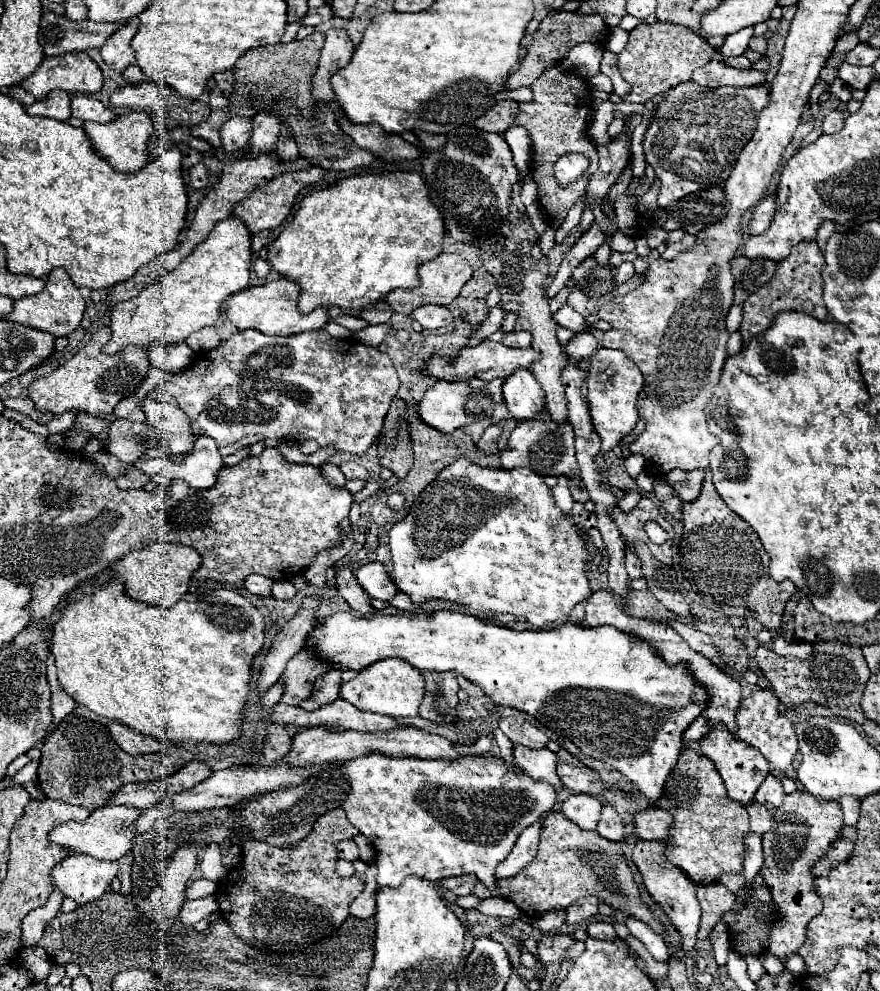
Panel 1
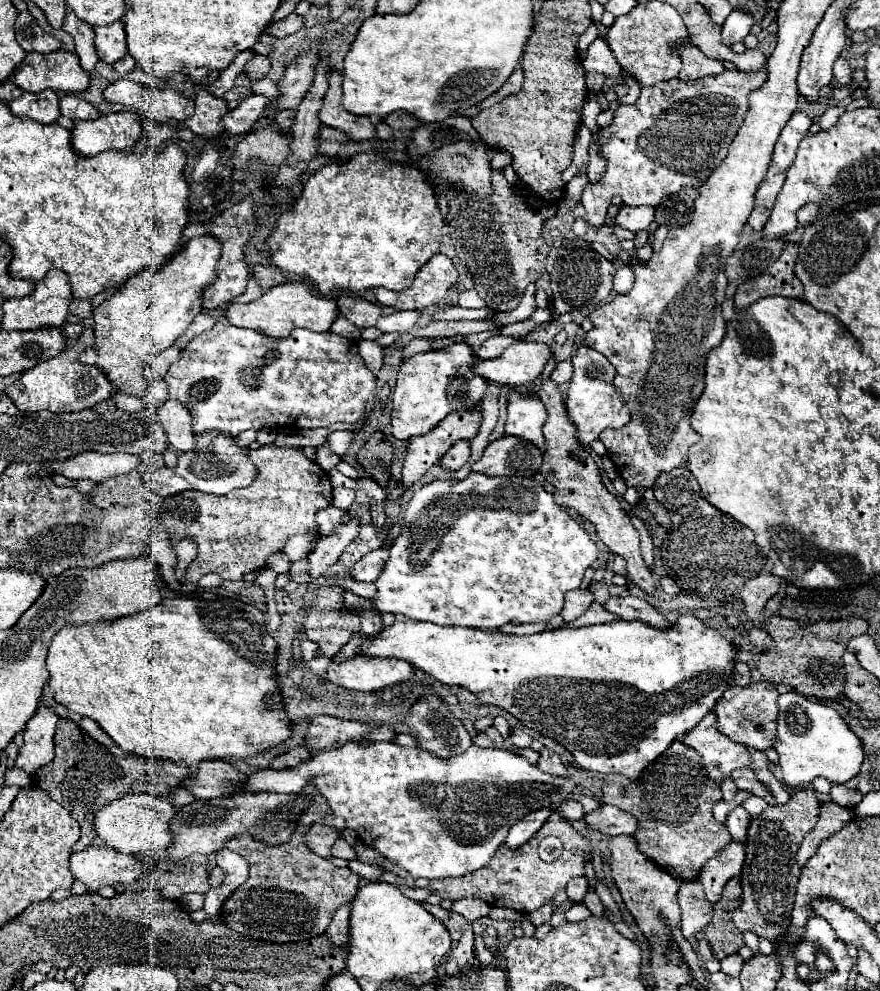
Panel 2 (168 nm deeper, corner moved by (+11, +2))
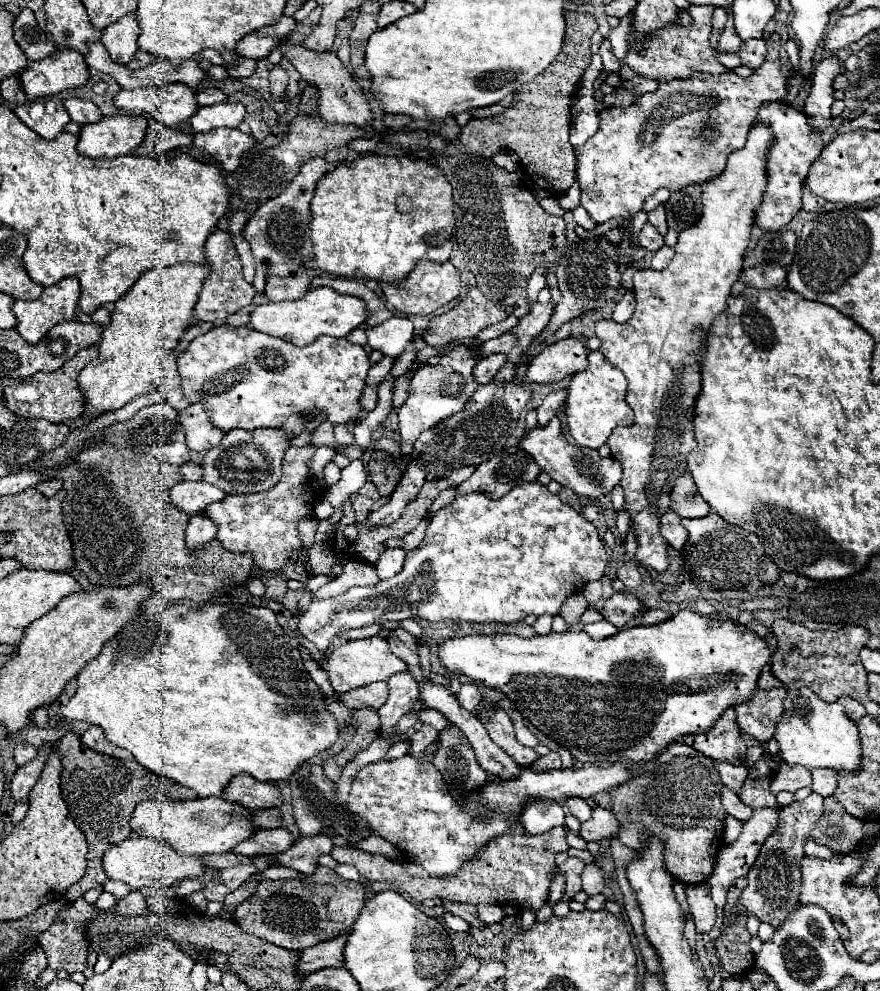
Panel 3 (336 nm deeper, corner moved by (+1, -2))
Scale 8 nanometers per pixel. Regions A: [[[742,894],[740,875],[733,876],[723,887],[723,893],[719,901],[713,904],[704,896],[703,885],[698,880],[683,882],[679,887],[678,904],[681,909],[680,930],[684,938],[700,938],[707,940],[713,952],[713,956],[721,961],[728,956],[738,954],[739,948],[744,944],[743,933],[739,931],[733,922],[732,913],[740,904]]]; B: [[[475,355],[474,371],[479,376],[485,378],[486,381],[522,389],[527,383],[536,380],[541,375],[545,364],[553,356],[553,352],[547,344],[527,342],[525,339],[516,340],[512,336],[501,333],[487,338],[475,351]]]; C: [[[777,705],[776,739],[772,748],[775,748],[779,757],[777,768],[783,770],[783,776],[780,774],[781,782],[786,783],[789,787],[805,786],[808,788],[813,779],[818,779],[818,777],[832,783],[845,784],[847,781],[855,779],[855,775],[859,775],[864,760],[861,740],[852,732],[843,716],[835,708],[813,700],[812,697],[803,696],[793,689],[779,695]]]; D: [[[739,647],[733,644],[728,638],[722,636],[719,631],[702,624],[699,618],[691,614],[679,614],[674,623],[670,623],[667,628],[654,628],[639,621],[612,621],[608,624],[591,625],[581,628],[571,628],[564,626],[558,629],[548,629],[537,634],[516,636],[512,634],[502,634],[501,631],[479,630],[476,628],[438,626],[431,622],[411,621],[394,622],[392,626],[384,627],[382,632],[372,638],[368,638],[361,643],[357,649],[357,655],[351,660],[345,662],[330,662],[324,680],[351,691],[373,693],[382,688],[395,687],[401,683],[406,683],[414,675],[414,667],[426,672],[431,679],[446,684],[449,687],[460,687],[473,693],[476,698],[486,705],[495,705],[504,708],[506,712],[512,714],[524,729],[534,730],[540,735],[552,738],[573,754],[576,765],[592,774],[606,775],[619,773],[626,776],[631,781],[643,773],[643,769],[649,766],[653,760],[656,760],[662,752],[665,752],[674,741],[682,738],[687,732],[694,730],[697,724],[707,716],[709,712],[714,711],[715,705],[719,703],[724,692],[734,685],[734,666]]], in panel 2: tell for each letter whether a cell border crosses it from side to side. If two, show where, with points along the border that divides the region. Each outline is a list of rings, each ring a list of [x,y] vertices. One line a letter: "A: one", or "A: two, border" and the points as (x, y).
A: two, border (713, 904), (712, 918), (702, 928), (700, 934)
B: two, border (516, 341), (511, 343), (496, 357), (490, 359), (476, 358)
C: one
D: two, border (357, 655), (403, 659), (414, 666)

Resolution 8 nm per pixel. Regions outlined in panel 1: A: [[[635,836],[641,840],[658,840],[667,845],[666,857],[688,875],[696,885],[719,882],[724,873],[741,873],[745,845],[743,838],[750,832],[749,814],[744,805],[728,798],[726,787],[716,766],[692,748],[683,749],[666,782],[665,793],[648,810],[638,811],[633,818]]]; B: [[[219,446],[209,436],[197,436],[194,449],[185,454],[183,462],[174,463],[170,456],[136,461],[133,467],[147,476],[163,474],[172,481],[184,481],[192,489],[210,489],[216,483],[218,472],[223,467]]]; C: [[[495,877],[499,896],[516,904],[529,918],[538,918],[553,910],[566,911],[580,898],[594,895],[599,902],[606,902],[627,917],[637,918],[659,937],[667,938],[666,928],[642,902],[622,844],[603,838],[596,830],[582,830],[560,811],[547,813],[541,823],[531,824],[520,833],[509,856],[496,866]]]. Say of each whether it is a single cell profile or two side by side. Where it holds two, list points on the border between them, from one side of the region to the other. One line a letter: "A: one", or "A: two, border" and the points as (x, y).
A: two, border (655, 806), (665, 808), (673, 817), (672, 829), (664, 842)
B: one
C: two, border (541, 823), (535, 855), (512, 877), (497, 880)

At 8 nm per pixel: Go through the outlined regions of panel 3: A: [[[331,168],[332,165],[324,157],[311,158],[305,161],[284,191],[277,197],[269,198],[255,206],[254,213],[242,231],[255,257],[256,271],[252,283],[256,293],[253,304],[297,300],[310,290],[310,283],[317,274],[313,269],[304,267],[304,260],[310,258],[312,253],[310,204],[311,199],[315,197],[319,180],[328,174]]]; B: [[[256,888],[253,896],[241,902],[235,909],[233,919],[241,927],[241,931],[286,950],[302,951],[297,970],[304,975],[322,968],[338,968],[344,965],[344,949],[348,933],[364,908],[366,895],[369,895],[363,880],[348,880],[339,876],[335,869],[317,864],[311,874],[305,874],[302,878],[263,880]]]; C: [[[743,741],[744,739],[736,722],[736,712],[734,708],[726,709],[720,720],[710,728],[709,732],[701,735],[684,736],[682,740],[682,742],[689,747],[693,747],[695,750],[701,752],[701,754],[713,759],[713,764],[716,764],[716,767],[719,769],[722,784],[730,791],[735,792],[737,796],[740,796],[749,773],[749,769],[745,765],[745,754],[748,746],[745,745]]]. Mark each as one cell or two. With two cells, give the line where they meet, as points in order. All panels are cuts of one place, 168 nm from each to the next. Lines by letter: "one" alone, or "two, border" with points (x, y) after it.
A: one
B: two, border (348, 932), (343, 931), (331, 939), (326, 939), (306, 947), (302, 951)
C: two, border (714, 761), (720, 760), (735, 765), (744, 765)

